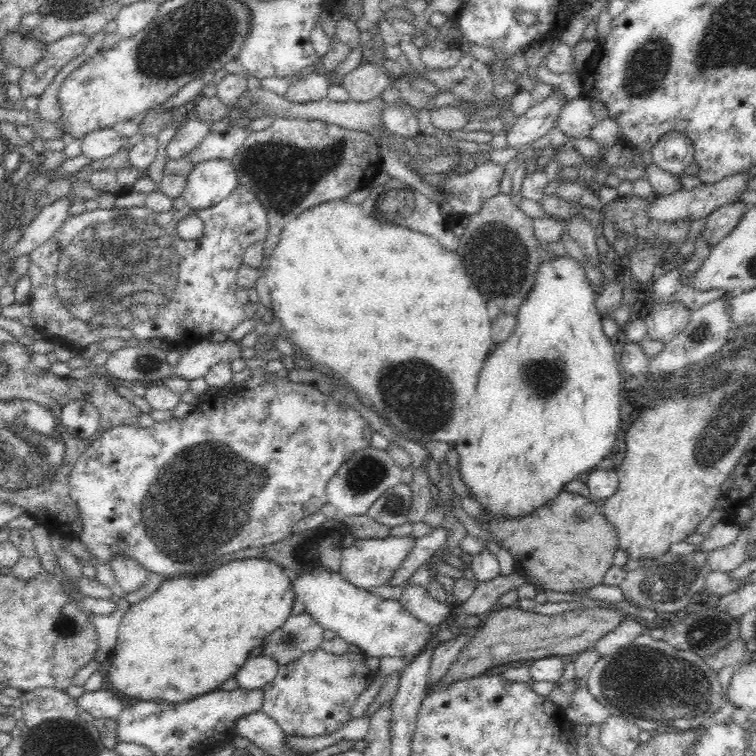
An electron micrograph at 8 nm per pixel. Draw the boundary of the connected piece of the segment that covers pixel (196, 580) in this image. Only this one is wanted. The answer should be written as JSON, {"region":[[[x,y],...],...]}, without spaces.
{"region":[[[256,557],[240,558],[240,560],[234,558],[234,560],[228,560],[228,562],[220,564],[220,566],[212,566],[212,568],[208,568],[204,572],[190,572],[167,578],[160,582],[160,586],[150,596],[146,596],[144,600],[130,605],[123,616],[118,629],[116,646],[108,660],[110,684],[124,696],[130,696],[130,698],[137,698],[138,700],[163,701],[166,703],[187,702],[218,689],[222,682],[234,677],[234,674],[240,670],[240,666],[248,659],[250,650],[260,646],[265,636],[268,636],[268,634],[274,632],[276,628],[280,628],[286,622],[292,612],[292,606],[294,606],[295,601],[295,592],[293,591],[291,580],[292,578],[286,574],[286,571],[279,564],[267,558]]]}

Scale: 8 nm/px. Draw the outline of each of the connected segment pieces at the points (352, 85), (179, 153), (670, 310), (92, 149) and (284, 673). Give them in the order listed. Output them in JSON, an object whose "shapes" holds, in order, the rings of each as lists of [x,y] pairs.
{"shapes":[[[[363,61],[343,76],[340,85],[348,91],[350,99],[364,102],[380,96],[395,81],[380,65]]],[[[201,119],[186,120],[180,125],[167,146],[167,158],[182,158],[211,133],[211,125]]],[[[678,302],[656,304],[645,319],[647,336],[666,344],[686,328],[690,315],[691,312]]],[[[98,129],[81,138],[81,152],[90,160],[97,161],[115,155],[122,148],[122,138],[114,129]]],[[[320,647],[300,655],[294,662],[279,666],[276,678],[263,686],[260,711],[271,717],[289,736],[330,736],[352,720],[352,706],[366,689],[372,674],[362,652],[337,655]]]]}

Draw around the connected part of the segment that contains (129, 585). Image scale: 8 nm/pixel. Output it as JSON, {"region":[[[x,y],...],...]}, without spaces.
{"region":[[[116,555],[109,563],[115,574],[117,592],[136,592],[147,579],[148,569],[132,558]]]}

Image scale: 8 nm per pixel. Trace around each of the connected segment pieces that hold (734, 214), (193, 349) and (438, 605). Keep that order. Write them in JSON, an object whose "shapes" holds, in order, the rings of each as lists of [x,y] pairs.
{"shapes":[[[[742,201],[730,202],[707,215],[708,220],[706,220],[703,229],[704,239],[708,241],[711,248],[737,228],[740,220],[748,214],[748,207],[749,205],[742,203]]],[[[204,337],[188,347],[188,352],[182,355],[170,374],[172,377],[184,378],[188,382],[204,377],[215,363],[231,362],[241,356],[238,341],[213,342],[209,337]]],[[[420,585],[407,586],[399,601],[420,622],[433,628],[445,620],[453,606],[449,602],[434,600],[428,593],[427,587]]]]}

